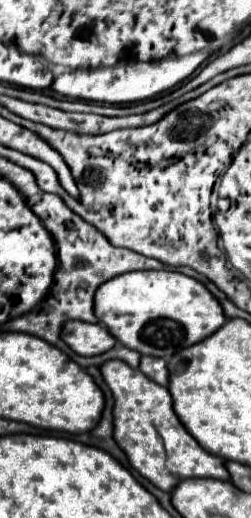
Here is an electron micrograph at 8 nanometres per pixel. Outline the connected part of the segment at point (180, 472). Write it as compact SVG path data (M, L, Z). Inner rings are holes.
M122 360L106 362L100 372L114 396L114 440L126 452L130 466L144 478L164 492L172 492L188 478L230 480L226 460L206 452L178 420L168 388L152 382L140 370L130 368Z

